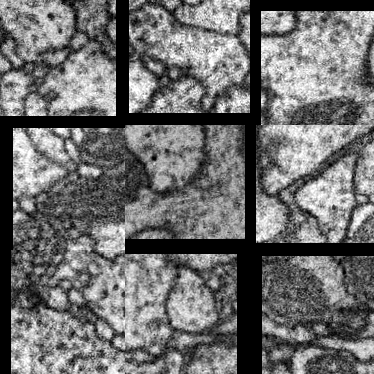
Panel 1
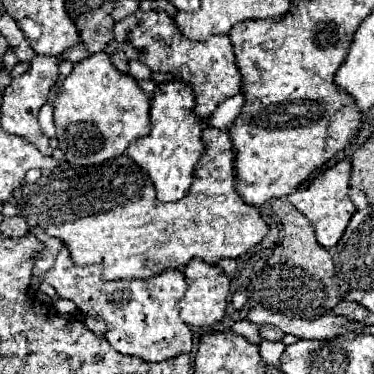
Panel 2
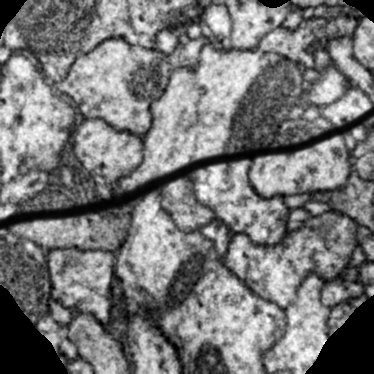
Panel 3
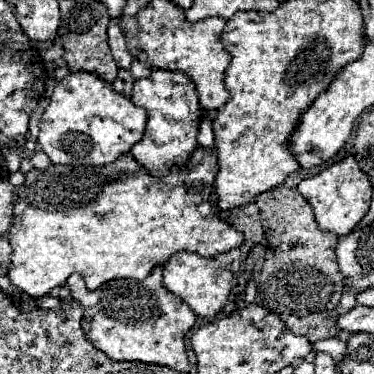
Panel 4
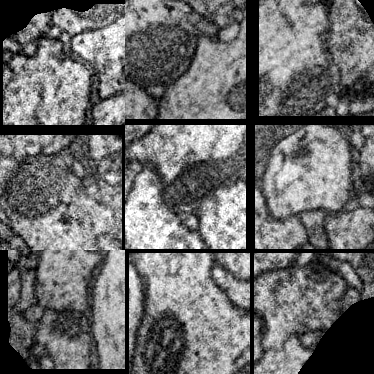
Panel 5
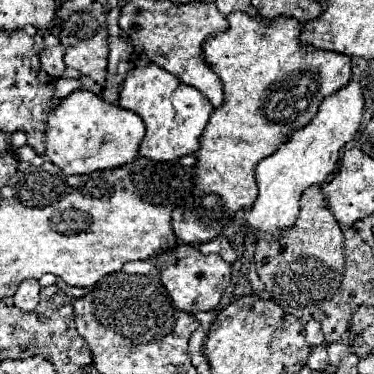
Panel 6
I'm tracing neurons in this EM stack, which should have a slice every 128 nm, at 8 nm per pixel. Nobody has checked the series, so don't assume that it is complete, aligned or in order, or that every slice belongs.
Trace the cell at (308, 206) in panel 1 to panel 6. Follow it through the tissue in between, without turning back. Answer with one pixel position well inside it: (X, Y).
(363, 186)

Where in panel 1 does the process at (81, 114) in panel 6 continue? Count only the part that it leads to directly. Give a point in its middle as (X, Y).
(87, 97)

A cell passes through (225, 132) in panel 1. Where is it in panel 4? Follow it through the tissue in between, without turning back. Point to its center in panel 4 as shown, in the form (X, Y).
(116, 221)

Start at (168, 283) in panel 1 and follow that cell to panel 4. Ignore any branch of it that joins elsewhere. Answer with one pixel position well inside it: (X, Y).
(129, 320)

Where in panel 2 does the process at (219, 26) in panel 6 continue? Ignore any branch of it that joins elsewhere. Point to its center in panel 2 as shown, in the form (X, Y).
(151, 37)

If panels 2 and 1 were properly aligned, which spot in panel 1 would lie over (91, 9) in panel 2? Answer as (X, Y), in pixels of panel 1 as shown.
(82, 0)

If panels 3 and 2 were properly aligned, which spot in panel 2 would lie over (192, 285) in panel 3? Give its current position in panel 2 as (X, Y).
(266, 111)

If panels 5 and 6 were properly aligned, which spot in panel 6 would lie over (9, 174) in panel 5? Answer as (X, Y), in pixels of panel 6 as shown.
(312, 312)

